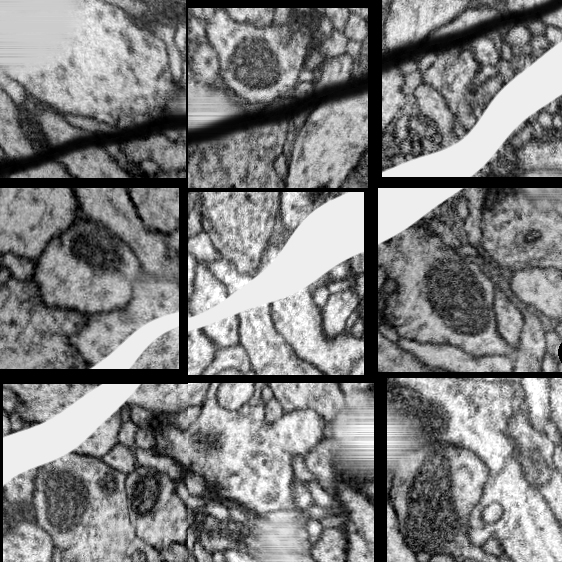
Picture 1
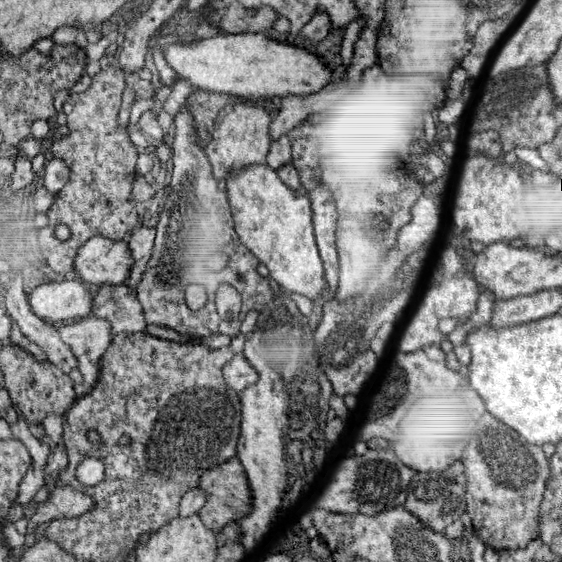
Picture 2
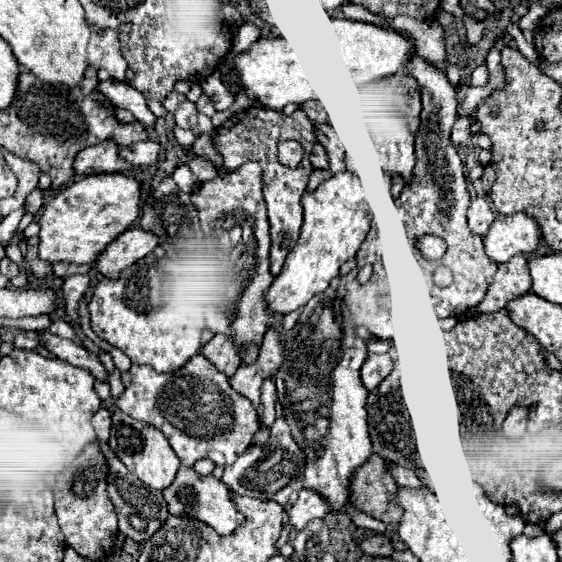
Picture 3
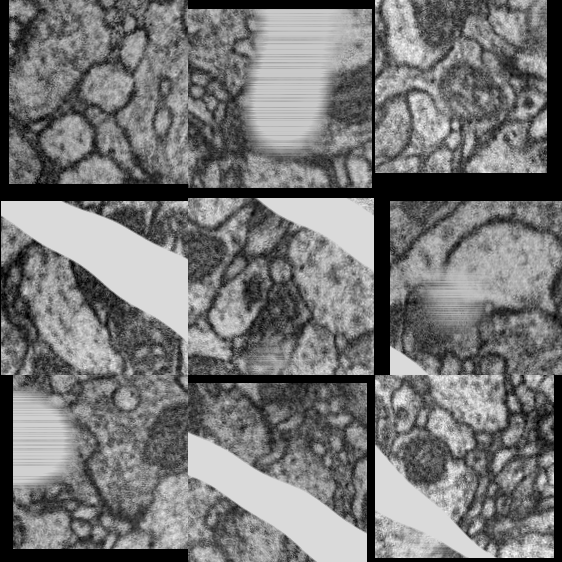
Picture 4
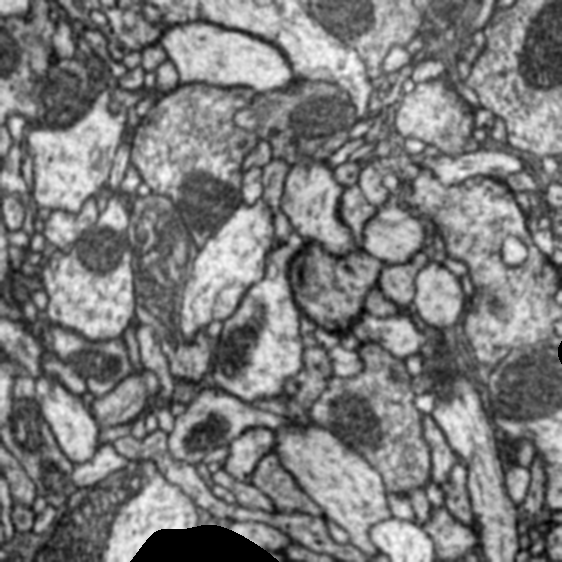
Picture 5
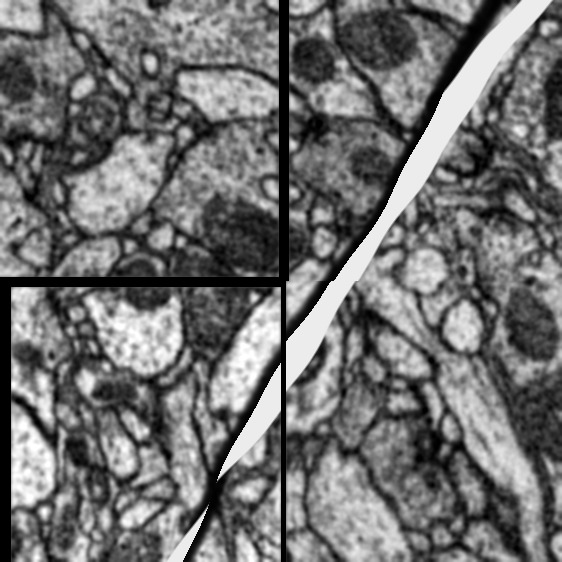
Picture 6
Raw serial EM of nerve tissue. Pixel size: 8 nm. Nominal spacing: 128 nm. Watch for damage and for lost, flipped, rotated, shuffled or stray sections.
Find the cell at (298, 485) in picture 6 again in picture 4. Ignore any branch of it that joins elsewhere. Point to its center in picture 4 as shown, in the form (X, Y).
(428, 128)

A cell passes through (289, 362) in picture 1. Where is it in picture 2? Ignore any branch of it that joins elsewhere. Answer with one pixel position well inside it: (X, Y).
(340, 341)

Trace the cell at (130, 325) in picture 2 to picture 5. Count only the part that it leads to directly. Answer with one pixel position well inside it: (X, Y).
(398, 283)

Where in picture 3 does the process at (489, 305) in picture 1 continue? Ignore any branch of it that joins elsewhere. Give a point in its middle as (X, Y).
(435, 202)

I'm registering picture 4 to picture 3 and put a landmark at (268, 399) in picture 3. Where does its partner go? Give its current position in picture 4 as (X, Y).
(472, 23)

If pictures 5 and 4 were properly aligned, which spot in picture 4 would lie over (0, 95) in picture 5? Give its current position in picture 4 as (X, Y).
(356, 133)

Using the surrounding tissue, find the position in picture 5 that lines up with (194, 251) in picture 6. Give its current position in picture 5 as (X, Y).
(150, 213)

